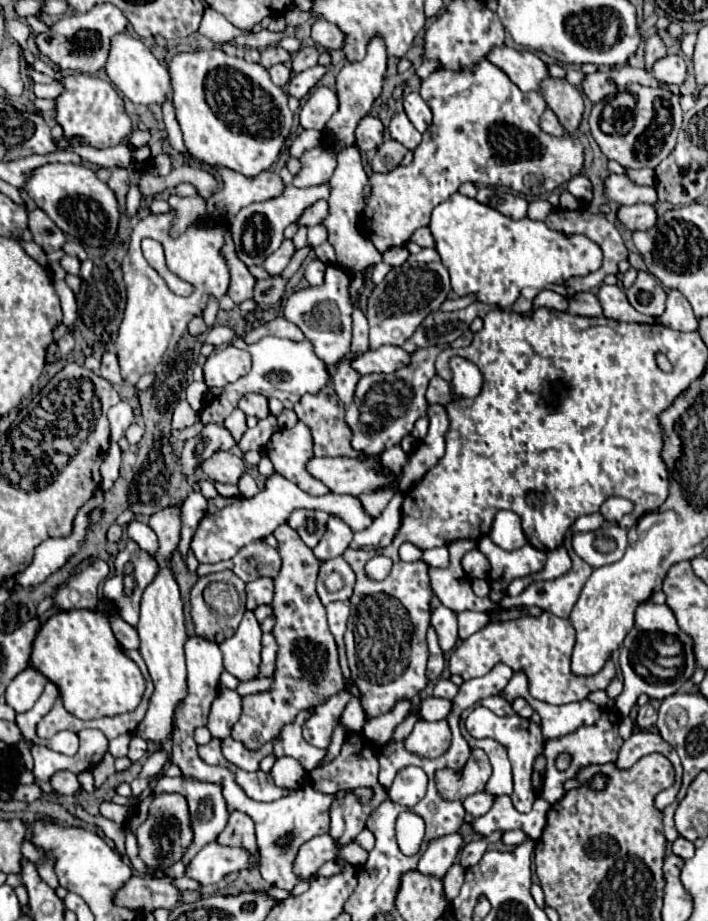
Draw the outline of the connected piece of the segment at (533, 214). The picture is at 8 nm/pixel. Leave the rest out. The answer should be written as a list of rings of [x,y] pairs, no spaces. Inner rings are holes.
[[[537,199],[537,201],[531,201],[529,203],[529,211],[527,211],[527,217],[529,219],[535,219],[535,221],[545,221],[545,217],[551,213],[551,203],[545,201],[545,199]]]

